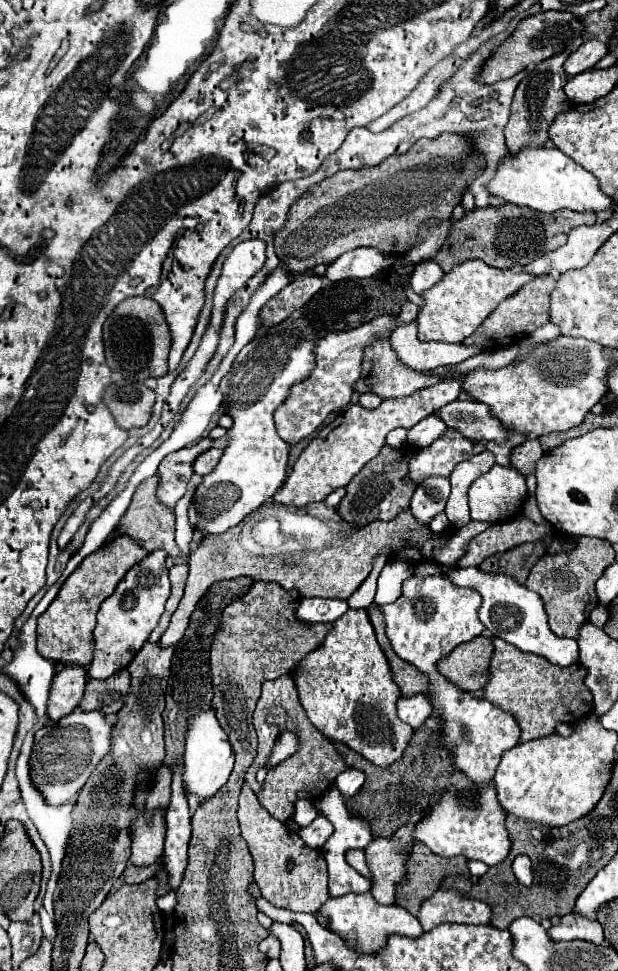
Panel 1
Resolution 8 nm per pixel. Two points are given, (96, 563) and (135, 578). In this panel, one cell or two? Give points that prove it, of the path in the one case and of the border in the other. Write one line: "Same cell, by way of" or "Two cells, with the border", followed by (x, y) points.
Two cells, with the border (97, 622), (97, 614), (104, 599), (112, 595), (117, 584), (130, 570), (130, 567), (141, 561), (143, 556), (148, 554)

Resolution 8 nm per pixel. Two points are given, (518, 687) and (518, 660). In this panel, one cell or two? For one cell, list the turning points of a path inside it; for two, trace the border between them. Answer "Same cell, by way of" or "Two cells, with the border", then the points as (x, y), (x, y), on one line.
Same cell, by way of (532, 674)

